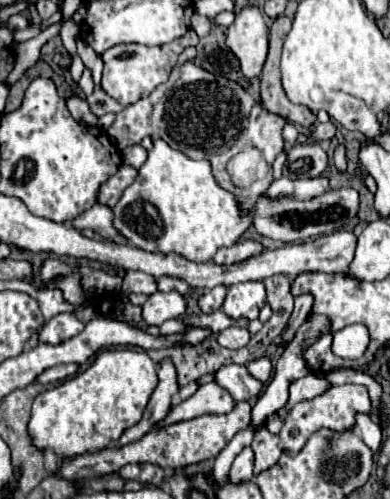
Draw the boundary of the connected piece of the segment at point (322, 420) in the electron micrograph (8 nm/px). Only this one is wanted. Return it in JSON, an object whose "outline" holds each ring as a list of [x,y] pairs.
{"outline":[[[356,384],[332,386],[328,392],[316,396],[312,400],[300,402],[288,412],[288,416],[284,418],[284,426],[278,434],[280,436],[280,448],[290,452],[290,454],[296,454],[316,430],[320,430],[320,428],[330,428],[330,430],[352,428],[354,426],[354,414],[356,412],[368,414],[370,408],[372,408],[372,402],[370,402],[366,386],[356,386]]]}

